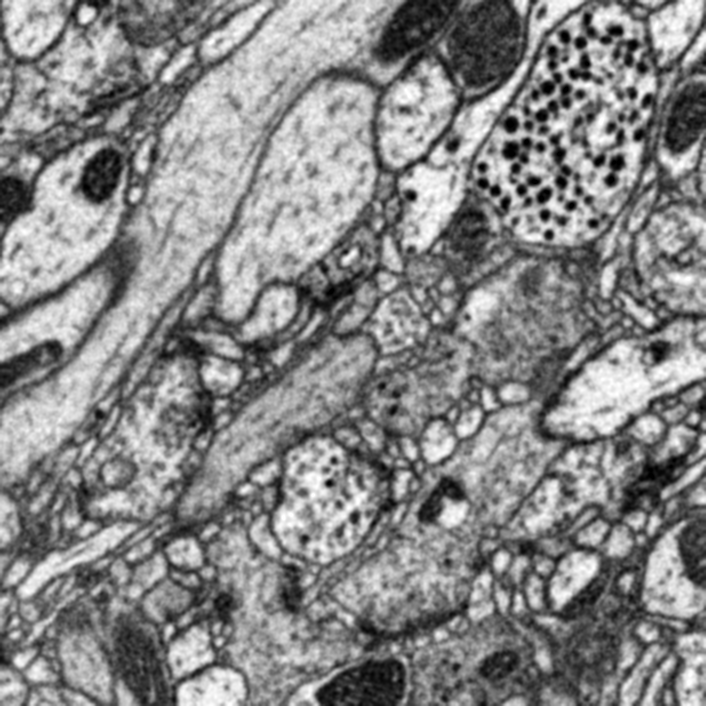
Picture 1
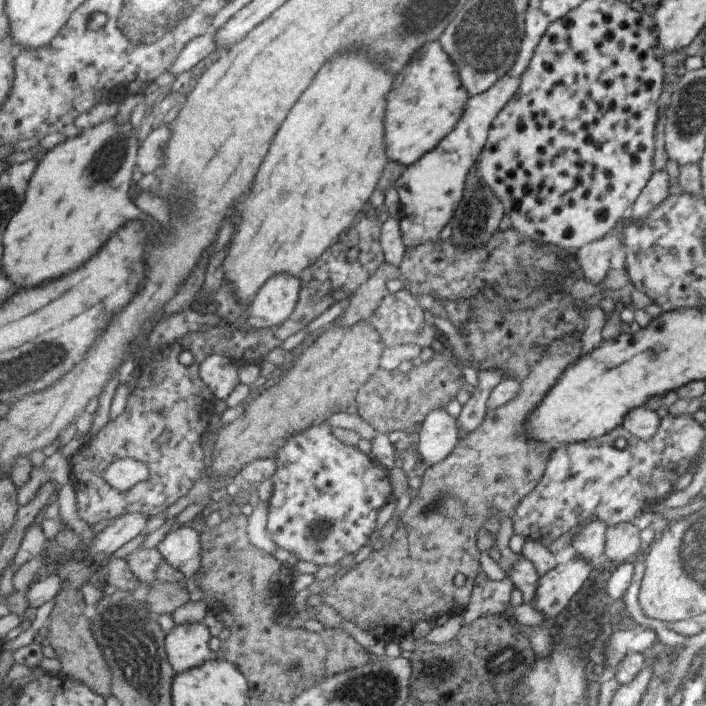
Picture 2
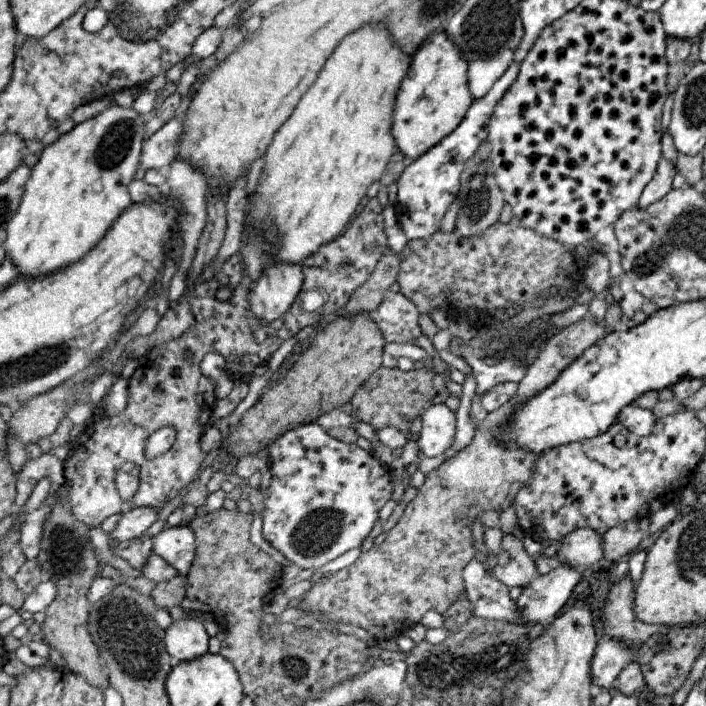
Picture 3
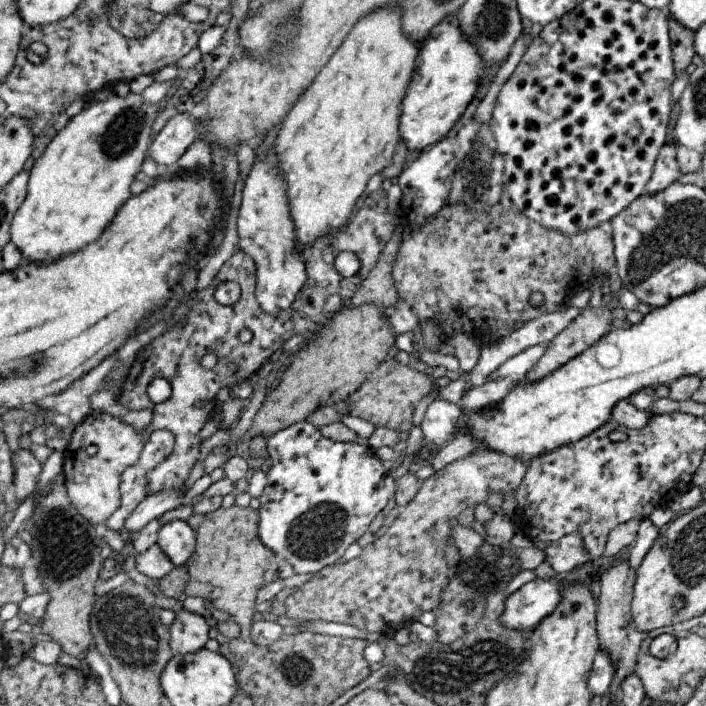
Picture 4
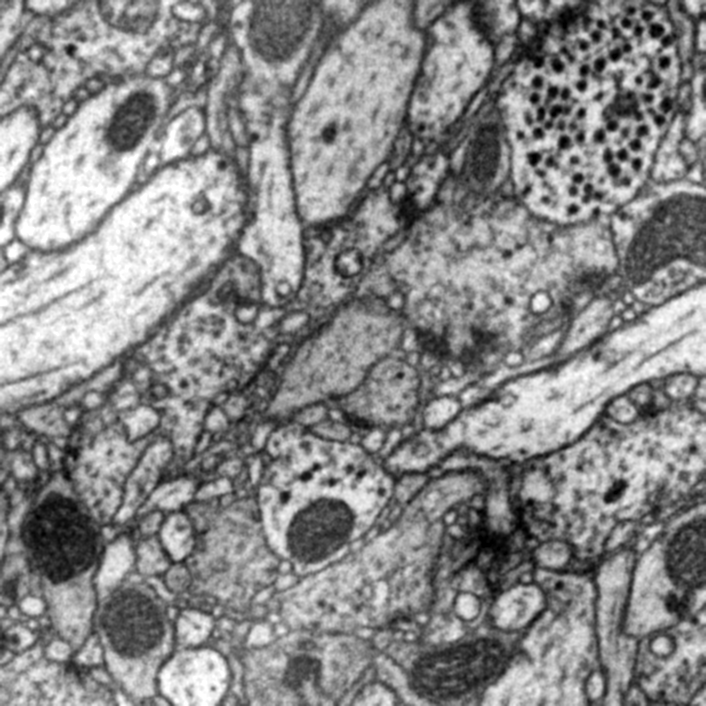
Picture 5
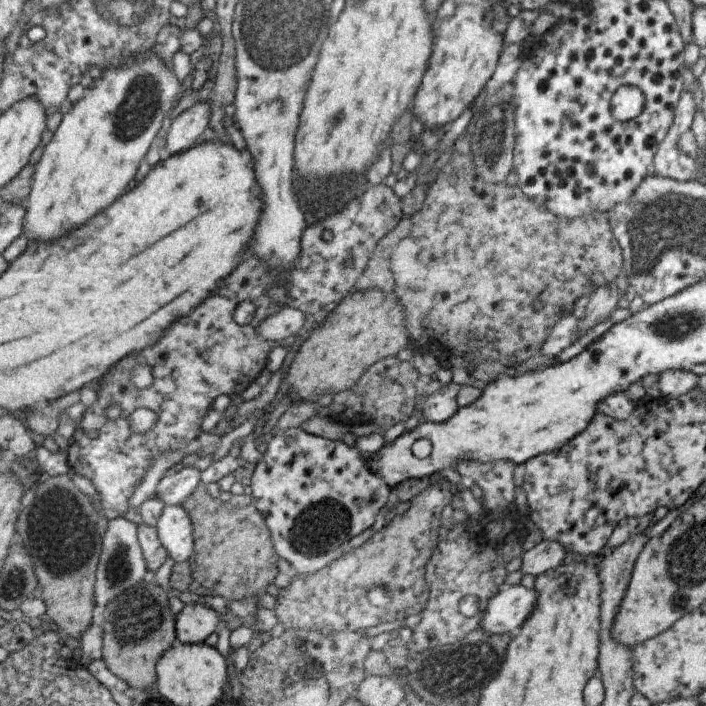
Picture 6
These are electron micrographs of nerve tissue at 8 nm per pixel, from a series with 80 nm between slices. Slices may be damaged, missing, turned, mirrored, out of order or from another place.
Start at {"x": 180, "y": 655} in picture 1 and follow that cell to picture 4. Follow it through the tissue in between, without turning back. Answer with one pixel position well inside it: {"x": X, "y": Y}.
{"x": 189, "y": 633}

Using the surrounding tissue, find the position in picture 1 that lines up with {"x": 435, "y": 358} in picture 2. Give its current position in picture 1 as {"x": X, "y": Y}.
{"x": 435, "y": 358}

